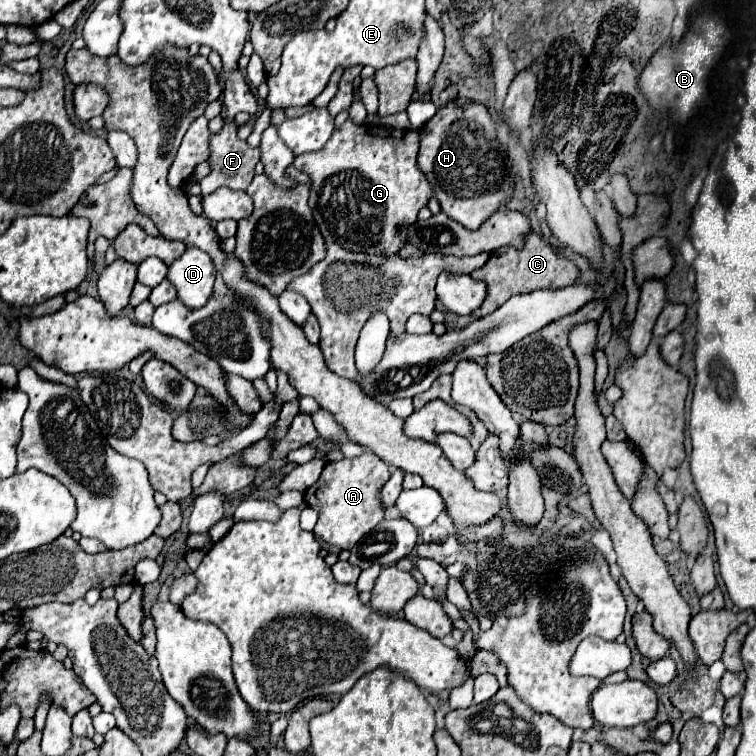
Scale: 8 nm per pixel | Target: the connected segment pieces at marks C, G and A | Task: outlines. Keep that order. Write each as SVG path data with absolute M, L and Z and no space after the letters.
M528 234L526 236L526 246L522 250L516 250L516 248L510 248L510 246L504 248L504 250L498 250L498 252L490 254L488 262L482 268L474 270L470 276L486 282L486 286L488 286L486 300L471 314L473 317L480 318L494 312L510 296L546 288L562 288L564 284L574 284L574 282L578 282L580 272L578 272L576 264L572 264L570 260L560 256L542 236Z
M350 118L332 132L330 140L318 152L306 152L294 158L294 166L306 172L312 180L310 186L310 208L314 220L326 242L336 242L350 252L364 254L382 254L396 256L404 244L406 236L400 234L402 226L410 226L416 222L418 212L428 204L432 196L432 188L426 176L420 172L416 164L420 148L420 132L418 130L396 130L384 126L358 126Z
M366 450L356 458L328 462L320 480L312 484L304 494L306 504L314 508L320 516L314 534L340 550L354 548L354 544L384 518L378 494L380 488L388 482L388 478L390 478L390 466L386 466L386 462L382 462L370 450Z

